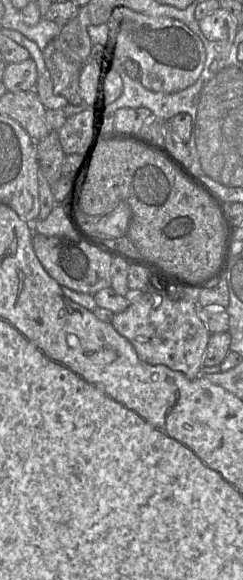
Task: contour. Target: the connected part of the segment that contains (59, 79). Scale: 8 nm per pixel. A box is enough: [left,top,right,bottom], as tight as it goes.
[42,36,83,105]

